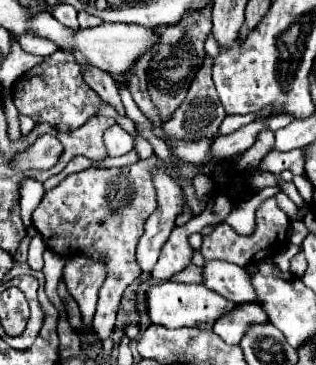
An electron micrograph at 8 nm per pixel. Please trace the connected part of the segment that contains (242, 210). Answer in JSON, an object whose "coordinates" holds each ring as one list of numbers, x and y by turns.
{"coordinates":[[265,187,251,195,247,201,243,203,237,203,235,209,231,211,231,215,227,217,227,223,241,235,249,235,253,233,253,227,255,227,255,209,267,199,267,197,275,196,279,189,277,187]]}

